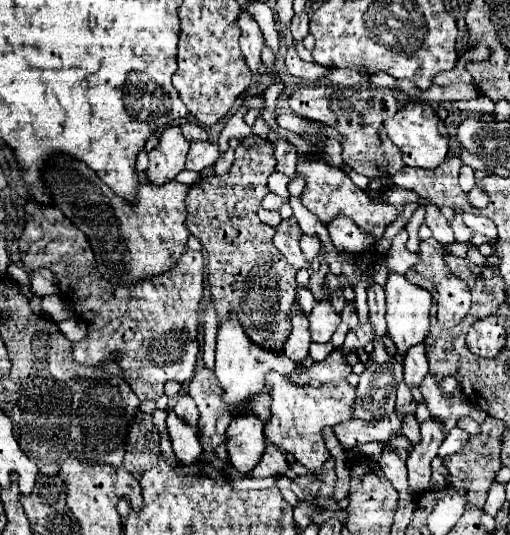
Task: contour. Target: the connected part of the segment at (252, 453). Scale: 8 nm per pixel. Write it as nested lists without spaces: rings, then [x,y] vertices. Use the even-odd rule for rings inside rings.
[[[238,412],[226,428],[226,450],[230,462],[240,472],[250,472],[264,452],[264,422],[258,416]]]

